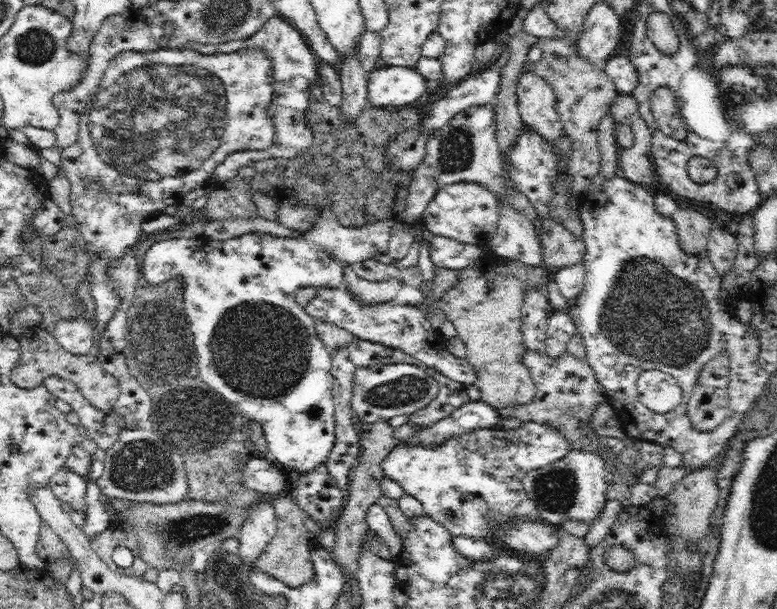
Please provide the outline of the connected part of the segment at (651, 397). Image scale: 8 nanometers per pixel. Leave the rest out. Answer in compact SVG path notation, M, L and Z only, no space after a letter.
M650 369L640 374L636 389L637 402L642 402L654 412L670 412L684 401L679 382L661 370Z

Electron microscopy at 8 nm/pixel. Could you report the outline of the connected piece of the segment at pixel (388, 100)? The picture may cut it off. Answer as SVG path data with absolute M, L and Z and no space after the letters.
M378 66L367 81L368 104L372 107L418 105L427 95L427 81L414 67Z

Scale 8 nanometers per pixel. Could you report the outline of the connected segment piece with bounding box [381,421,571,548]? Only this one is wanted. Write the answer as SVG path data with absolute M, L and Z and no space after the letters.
M534 422L522 423L516 430L502 430L500 428L480 428L470 434L462 434L448 440L446 444L436 447L411 446L400 444L382 462L384 475L404 490L405 494L414 496L423 507L424 513L432 520L443 524L453 536L471 536L484 539L492 546L505 548L498 535L494 535L494 526L502 526L514 520L531 520L538 522L541 516L535 503L527 496L523 479L527 473L559 462L569 454L568 441L562 437L560 431L548 424Z

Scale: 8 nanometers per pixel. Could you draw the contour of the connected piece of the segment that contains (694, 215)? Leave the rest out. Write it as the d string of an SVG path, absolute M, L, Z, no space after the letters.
M676 209L670 216L676 224L676 233L684 253L698 256L705 251L706 240L710 234L710 218L696 210Z

